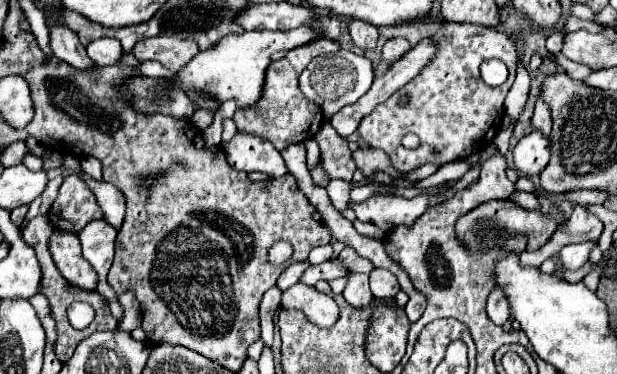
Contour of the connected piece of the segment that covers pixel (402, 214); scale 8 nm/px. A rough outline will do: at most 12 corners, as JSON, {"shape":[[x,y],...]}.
{"shape":[[374,195],[350,203],[358,221],[380,229],[410,227],[426,209],[414,199]]}

